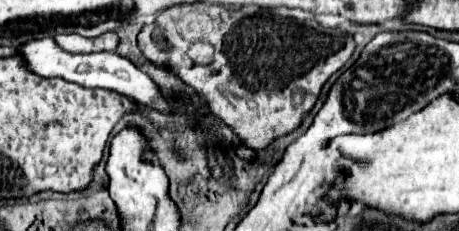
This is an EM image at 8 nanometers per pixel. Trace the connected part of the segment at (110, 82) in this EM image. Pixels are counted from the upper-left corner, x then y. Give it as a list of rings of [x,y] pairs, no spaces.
[[[40,38],[40,40],[32,40],[32,42],[24,44],[20,48],[20,56],[26,60],[28,68],[34,74],[40,74],[44,78],[58,76],[58,78],[64,78],[68,82],[76,82],[76,84],[86,86],[86,88],[114,90],[118,94],[124,94],[124,96],[136,100],[136,102],[148,104],[148,106],[152,106],[152,108],[156,108],[160,112],[168,112],[168,104],[160,96],[158,86],[144,72],[140,72],[128,58],[124,58],[124,56],[120,56],[116,52],[70,54],[70,52],[64,52],[62,48],[58,48],[52,38]]]

